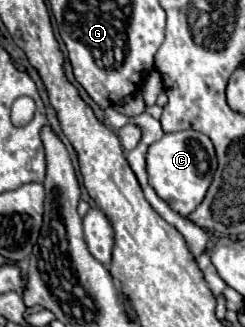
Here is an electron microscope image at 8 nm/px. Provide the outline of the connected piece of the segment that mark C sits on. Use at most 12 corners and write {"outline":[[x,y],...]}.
{"outline":[[198,131],[146,153],[148,181],[178,215],[206,197],[216,149]]}

